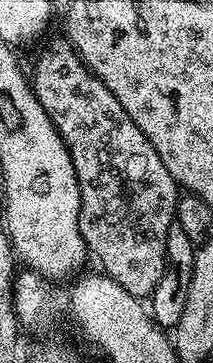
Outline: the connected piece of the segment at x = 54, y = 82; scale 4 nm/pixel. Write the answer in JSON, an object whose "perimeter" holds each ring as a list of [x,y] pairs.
{"perimeter":[[[67,38],[52,39],[36,55],[30,82],[42,109],[56,126],[66,149],[72,158],[74,173],[80,186],[80,232],[84,246],[96,254],[103,274],[110,276],[126,293],[136,299],[147,300],[154,293],[158,281],[162,281],[166,257],[166,233],[176,217],[178,188],[170,177],[162,157],[154,153],[154,145],[134,125],[134,121],[122,109],[118,97],[102,85],[102,81],[80,59],[80,55]]]}

